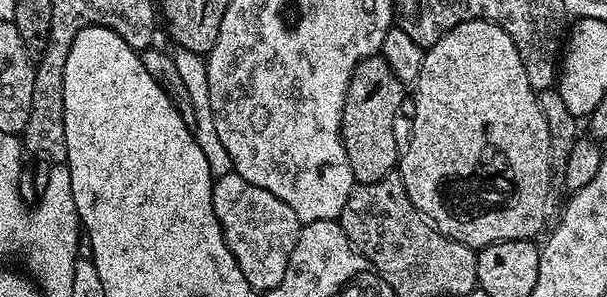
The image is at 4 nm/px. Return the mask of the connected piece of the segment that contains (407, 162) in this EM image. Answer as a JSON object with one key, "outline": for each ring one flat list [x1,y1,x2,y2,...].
{"outline":[[469,20,457,24,457,28,445,32,445,36,437,40,437,44,426,47,421,72,413,83,413,90,415,90,415,107,411,110,411,139,405,142,405,149,397,167,399,179,405,184,405,192,409,192,409,200,413,200,413,204,423,213,424,218,444,236,472,248,482,248,505,240,534,239,536,237,534,234,546,224,547,213,551,210,553,147,549,136,549,124,541,112,539,95,529,84,525,64,509,32,485,20]]}

